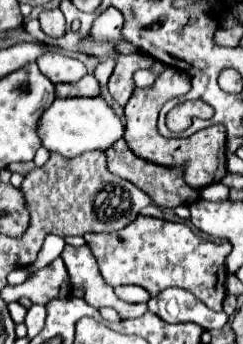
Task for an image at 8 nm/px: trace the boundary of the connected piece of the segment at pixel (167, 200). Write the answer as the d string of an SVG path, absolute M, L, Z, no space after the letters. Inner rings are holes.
M119 139L115 145L105 149L105 155L107 155L107 169L113 175L131 181L135 187L139 187L143 193L147 193L151 197L151 201L159 207L173 209L173 207L179 207L179 205L191 205L199 197L199 189L193 189L183 181L183 171L181 169L163 167L163 165L157 165L157 163L151 163L151 161L145 161L145 159L137 157L135 153L129 151L125 139Z

